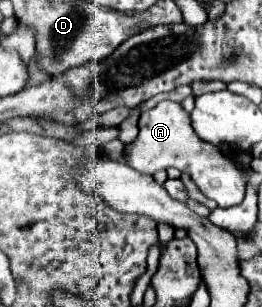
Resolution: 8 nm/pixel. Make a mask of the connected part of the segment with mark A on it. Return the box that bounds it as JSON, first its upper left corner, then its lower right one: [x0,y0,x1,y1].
[125,100,245,208]

